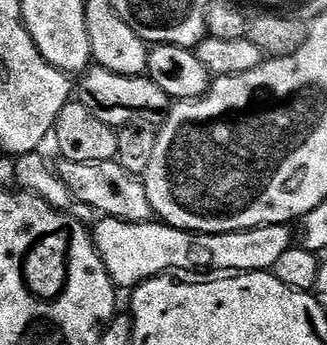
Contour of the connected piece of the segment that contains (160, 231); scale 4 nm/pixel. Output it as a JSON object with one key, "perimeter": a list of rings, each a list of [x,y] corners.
{"perimeter":[[[103,216],[97,221],[98,225],[93,225],[92,235],[94,237],[94,245],[96,250],[100,254],[100,258],[104,262],[104,266],[108,270],[108,274],[112,278],[112,282],[119,289],[127,288],[127,290],[133,290],[142,283],[143,280],[151,280],[154,276],[165,276],[170,273],[174,274],[190,274],[186,272],[202,272],[198,274],[237,274],[239,272],[269,272],[276,266],[276,261],[282,257],[284,250],[288,250],[295,243],[296,236],[292,231],[289,224],[265,224],[259,228],[249,228],[248,230],[240,230],[239,232],[225,232],[224,234],[208,234],[207,232],[189,232],[188,230],[180,230],[179,228],[173,228],[167,224],[161,222],[147,222],[141,224],[140,222],[124,222],[123,220],[117,220],[111,216]]]}

